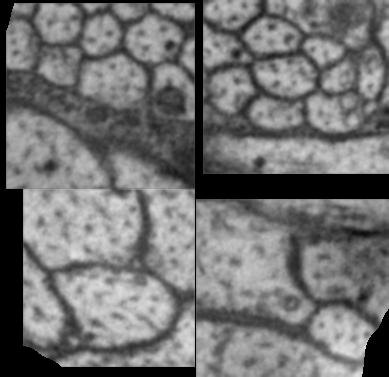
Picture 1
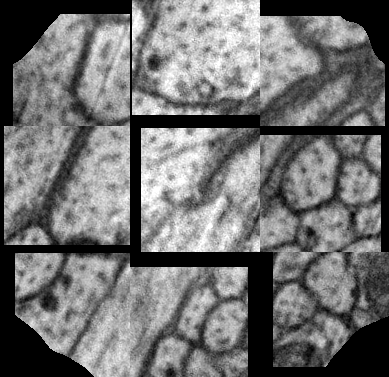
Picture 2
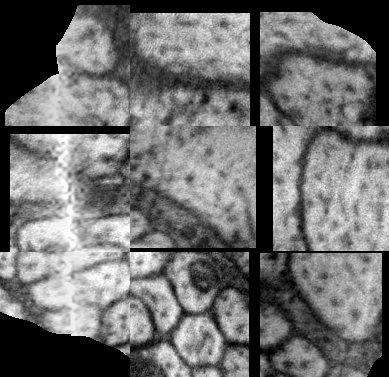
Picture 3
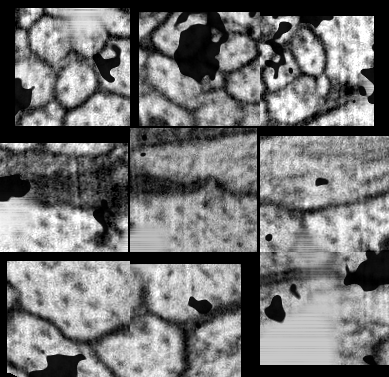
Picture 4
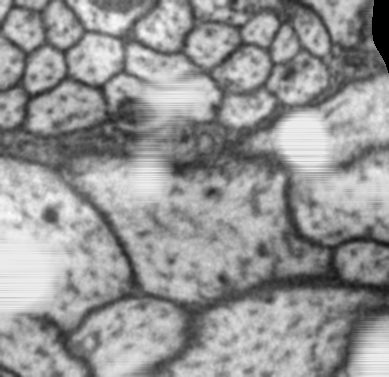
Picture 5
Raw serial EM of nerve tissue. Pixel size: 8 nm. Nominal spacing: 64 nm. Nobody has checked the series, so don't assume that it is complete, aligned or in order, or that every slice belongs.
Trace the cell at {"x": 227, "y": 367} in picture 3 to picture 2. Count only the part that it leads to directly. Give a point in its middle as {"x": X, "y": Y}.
{"x": 359, "y": 184}

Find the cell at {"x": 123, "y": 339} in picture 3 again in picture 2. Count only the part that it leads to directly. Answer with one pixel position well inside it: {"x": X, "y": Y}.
{"x": 330, "y": 279}

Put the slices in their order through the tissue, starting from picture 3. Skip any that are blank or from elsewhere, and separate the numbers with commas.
3, 5, 1, 4, 2

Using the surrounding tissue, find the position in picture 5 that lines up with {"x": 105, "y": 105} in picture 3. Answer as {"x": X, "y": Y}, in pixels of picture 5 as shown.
{"x": 317, "y": 221}

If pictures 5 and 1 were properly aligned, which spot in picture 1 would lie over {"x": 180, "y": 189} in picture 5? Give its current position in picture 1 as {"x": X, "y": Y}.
{"x": 189, "y": 188}

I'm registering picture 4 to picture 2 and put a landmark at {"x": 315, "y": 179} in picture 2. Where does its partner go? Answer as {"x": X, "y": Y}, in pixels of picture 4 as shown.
{"x": 108, "y": 115}

